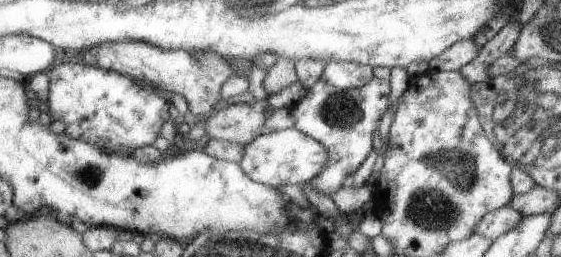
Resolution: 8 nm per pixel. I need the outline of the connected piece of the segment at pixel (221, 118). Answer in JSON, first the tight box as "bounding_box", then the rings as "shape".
{"bounding_box":[205,104,267,145],"shape":[[[232,104],[211,115],[205,121],[205,131],[210,138],[245,145],[264,133],[267,117],[260,105]]]}

